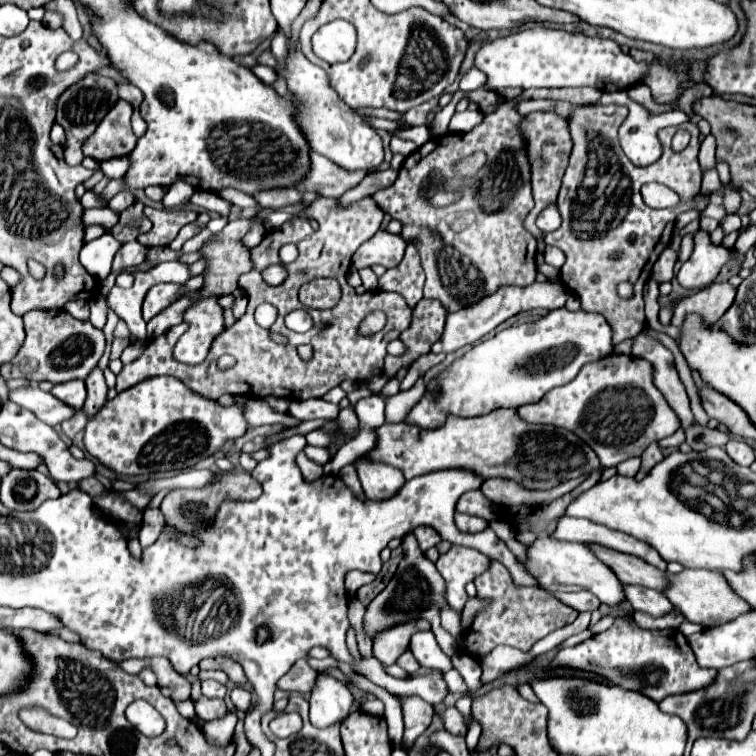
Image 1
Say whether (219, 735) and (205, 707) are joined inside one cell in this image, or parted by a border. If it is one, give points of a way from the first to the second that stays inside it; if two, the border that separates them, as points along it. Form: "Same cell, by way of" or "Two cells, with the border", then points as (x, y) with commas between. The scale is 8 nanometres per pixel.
Two cells, with the border (202, 724), (206, 723), (207, 721), (220, 719), (222, 716), (225, 716), (227, 714), (227, 711), (229, 710)

